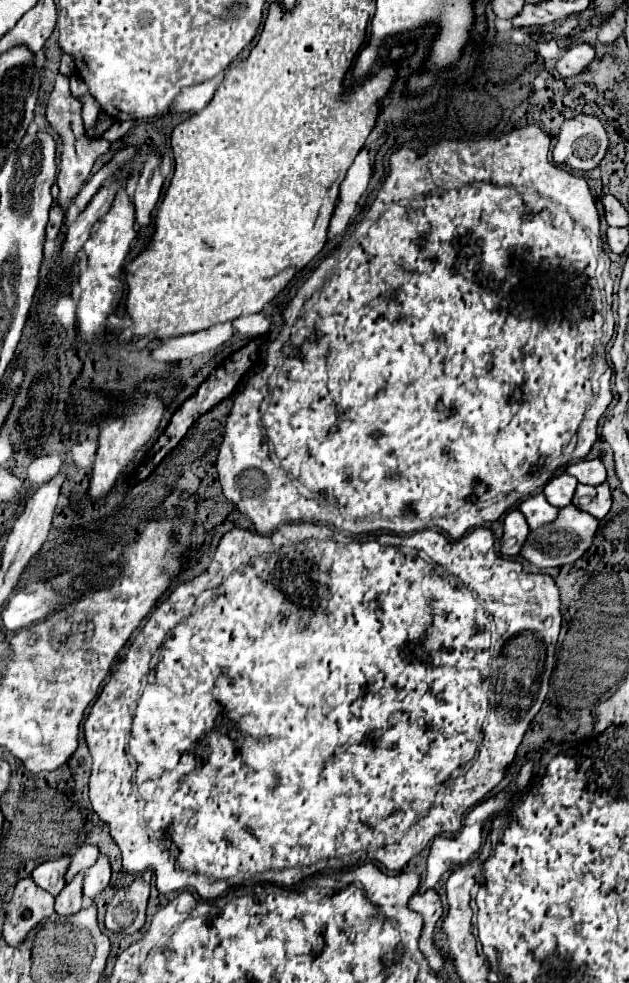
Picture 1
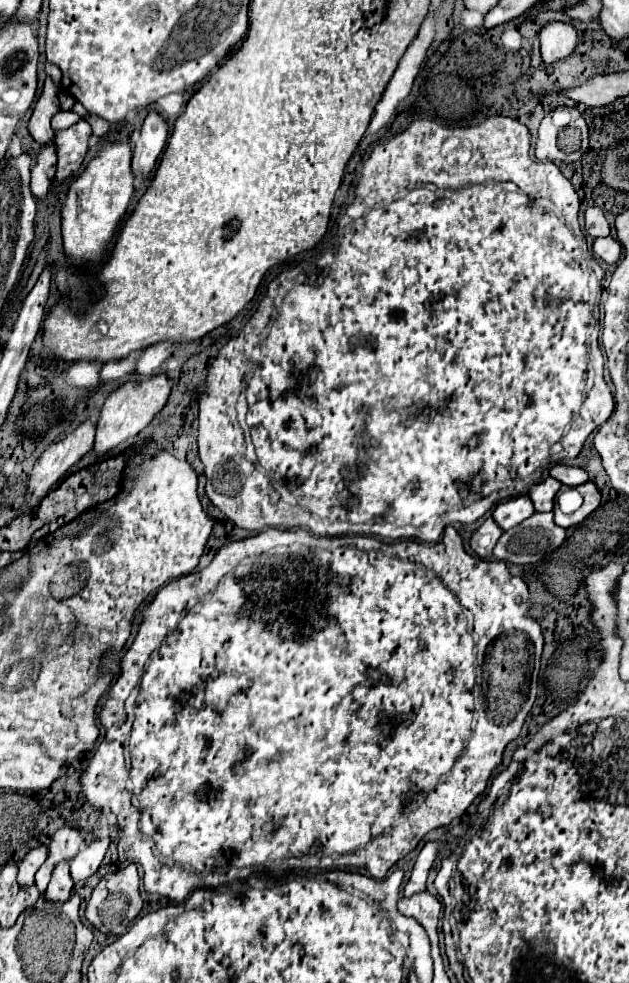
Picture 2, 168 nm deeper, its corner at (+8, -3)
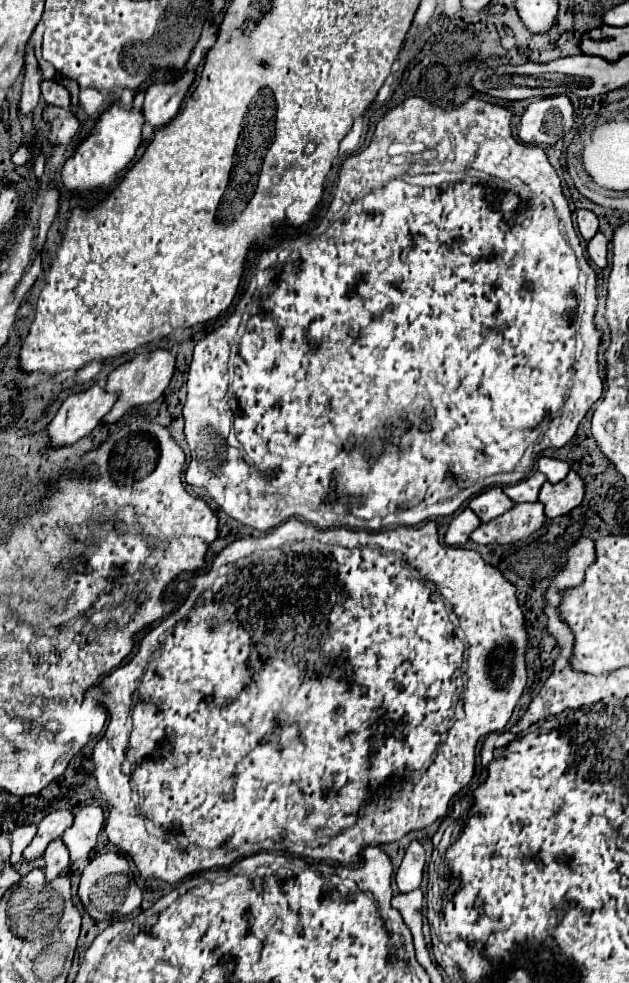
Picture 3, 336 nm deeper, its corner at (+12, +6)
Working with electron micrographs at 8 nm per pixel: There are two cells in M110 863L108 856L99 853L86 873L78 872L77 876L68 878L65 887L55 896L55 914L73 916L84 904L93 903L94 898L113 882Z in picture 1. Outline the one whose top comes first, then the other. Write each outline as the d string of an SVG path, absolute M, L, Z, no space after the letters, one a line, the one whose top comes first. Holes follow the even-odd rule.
M99 853L96 862L88 868L83 877L83 899L84 904L93 903L94 898L104 891L111 879L111 862L108 856Z
M83 872L68 878L62 891L55 896L54 910L59 916L73 916L84 907Z

